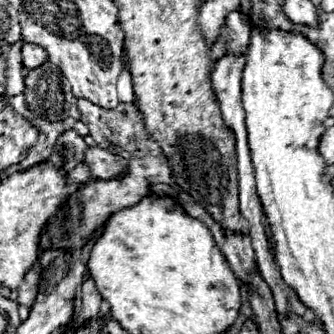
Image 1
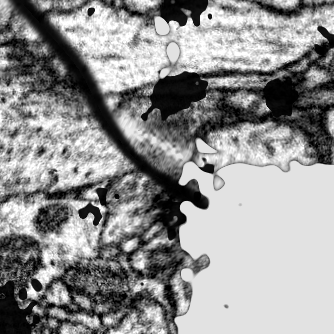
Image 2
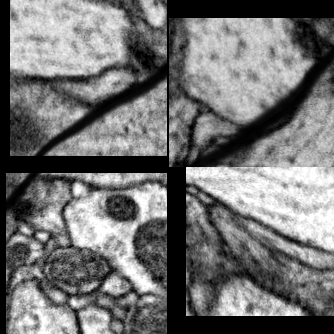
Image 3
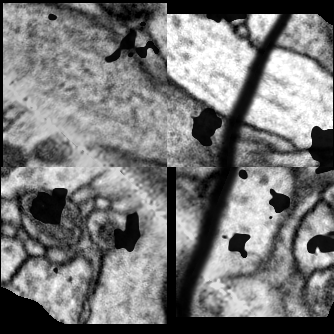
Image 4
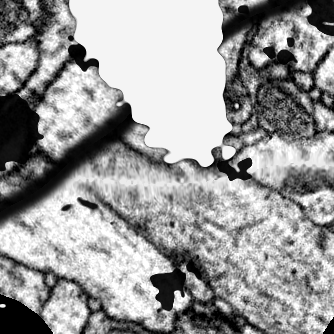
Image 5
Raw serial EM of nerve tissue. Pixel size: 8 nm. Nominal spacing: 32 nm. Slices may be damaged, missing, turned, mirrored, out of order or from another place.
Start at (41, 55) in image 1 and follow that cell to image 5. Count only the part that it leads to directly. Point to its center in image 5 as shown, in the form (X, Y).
(324, 118)

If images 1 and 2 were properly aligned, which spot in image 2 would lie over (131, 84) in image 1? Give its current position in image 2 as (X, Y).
(90, 184)

